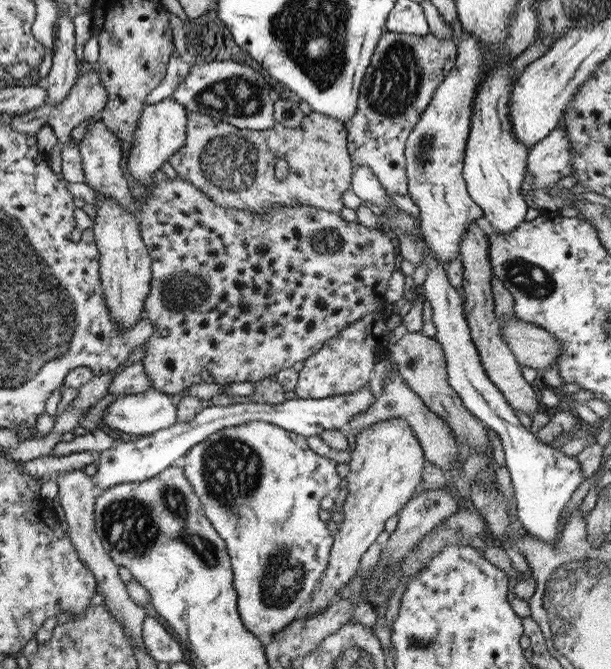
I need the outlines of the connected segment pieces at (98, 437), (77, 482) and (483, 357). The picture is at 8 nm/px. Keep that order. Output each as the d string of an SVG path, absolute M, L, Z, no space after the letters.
M99 429L86 432L82 436L76 436L69 442L59 441L53 446L54 457L68 455L80 451L93 451L99 453L117 445L118 440L114 436L110 436Z
M83 469L60 472L54 476L54 478L58 488L58 503L63 509L64 520L68 524L70 530L68 537L74 544L80 559L93 573L93 576L97 581L99 599L104 599L103 606L105 607L105 610L109 612L109 616L111 616L111 618L119 624L119 627L121 627L121 632L123 632L123 636L127 639L129 648L131 648L132 651L137 648L137 650L147 652L142 640L142 623L146 618L144 610L135 605L135 603L128 597L126 586L117 575L116 564L106 555L106 552L102 549L100 540L94 533L94 515L92 510L96 498L94 486L92 485L92 478L85 475Z
M475 220L470 222L462 236L458 252L458 258L462 262L461 268L463 268L461 286L465 293L465 302L463 303L464 317L470 330L470 339L475 345L485 374L505 397L507 404L513 411L521 410L529 417L529 414L538 411L538 402L533 394L533 389L521 376L520 365L515 360L509 347L504 343L500 333L500 324L493 314L493 295L491 295L491 284L489 284L492 270L488 259L488 248L487 236L477 227Z

